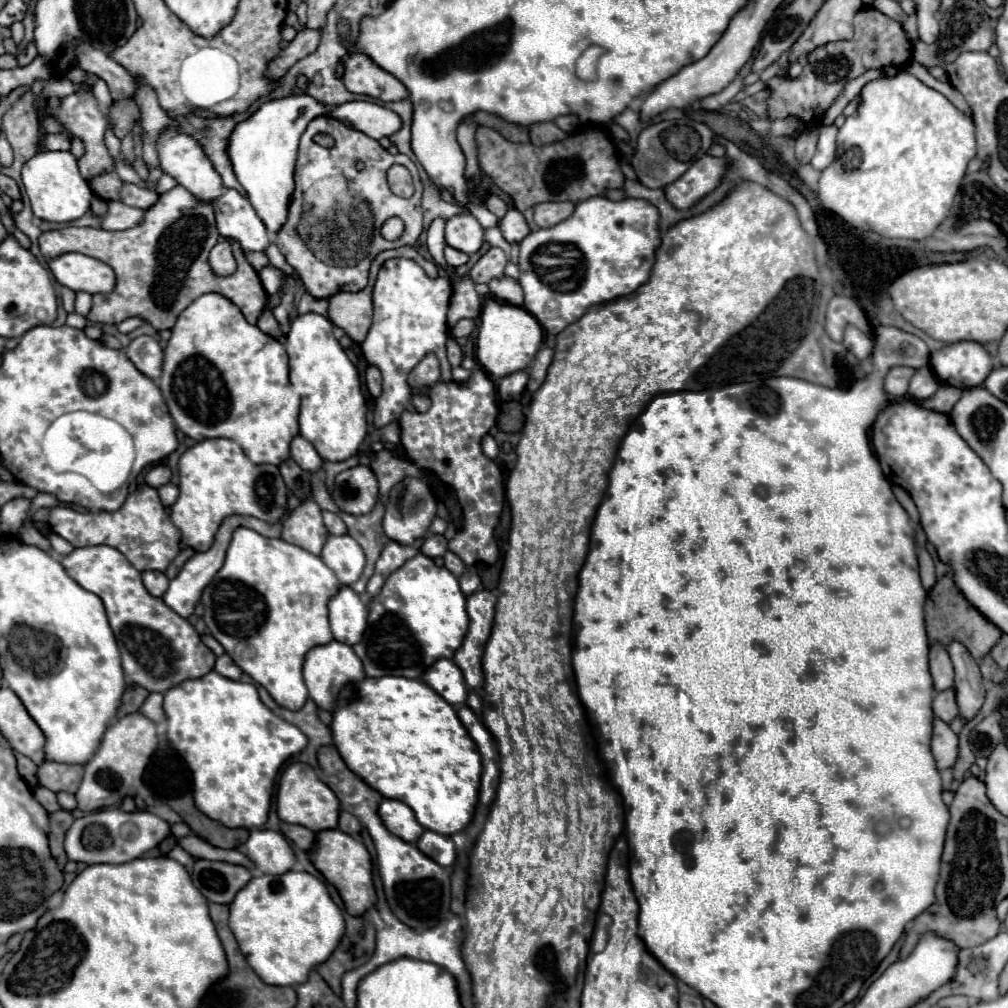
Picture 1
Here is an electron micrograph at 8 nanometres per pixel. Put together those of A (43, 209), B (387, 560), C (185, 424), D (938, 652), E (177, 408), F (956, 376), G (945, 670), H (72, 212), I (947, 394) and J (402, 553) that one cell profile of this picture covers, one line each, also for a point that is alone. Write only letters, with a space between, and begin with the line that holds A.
A H
B J
C E
D G
F
I

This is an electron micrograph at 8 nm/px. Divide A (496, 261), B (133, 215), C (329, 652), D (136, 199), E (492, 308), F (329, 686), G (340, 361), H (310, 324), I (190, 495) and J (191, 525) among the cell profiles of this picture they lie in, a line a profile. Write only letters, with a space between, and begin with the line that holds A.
A
B
C F
D
E
G H
I J

